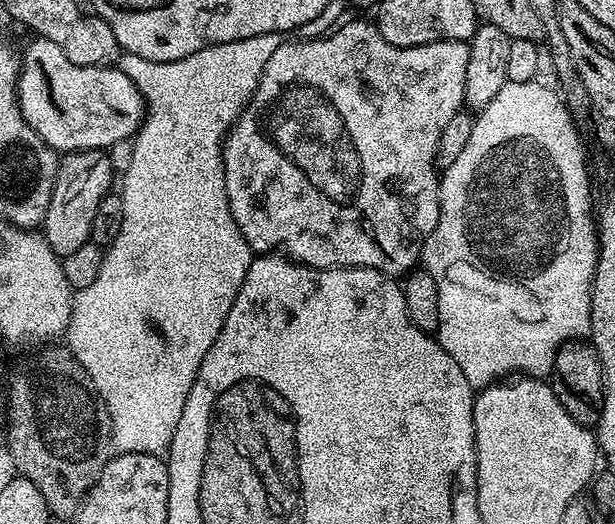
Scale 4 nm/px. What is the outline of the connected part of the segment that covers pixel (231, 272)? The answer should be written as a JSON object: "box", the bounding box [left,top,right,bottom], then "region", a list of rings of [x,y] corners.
{"box":[66,33,286,456],"region":[[[262,33],[258,37],[246,37],[229,43],[210,45],[190,57],[182,57],[178,61],[146,61],[146,57],[121,54],[118,66],[138,89],[144,98],[146,118],[140,124],[140,130],[132,139],[134,145],[134,157],[131,160],[130,169],[122,173],[124,188],[119,188],[118,193],[122,197],[122,229],[118,229],[118,237],[114,237],[111,247],[104,251],[102,269],[98,269],[98,277],[86,289],[76,291],[72,296],[72,316],[68,322],[66,332],[67,350],[72,352],[77,361],[90,377],[96,394],[100,396],[106,405],[108,416],[112,422],[112,446],[117,452],[146,453],[147,455],[163,456],[168,446],[172,443],[174,429],[178,429],[178,420],[182,417],[182,408],[186,405],[186,397],[198,377],[198,369],[202,365],[202,357],[210,353],[210,345],[222,333],[222,325],[226,321],[226,313],[230,313],[230,305],[234,305],[234,297],[238,297],[238,289],[250,269],[254,252],[242,237],[234,217],[230,213],[230,205],[226,197],[226,181],[224,180],[224,137],[229,127],[236,122],[240,110],[248,104],[249,97],[254,93],[258,81],[262,77],[262,69],[266,69],[266,61],[286,42],[283,34]]]}

